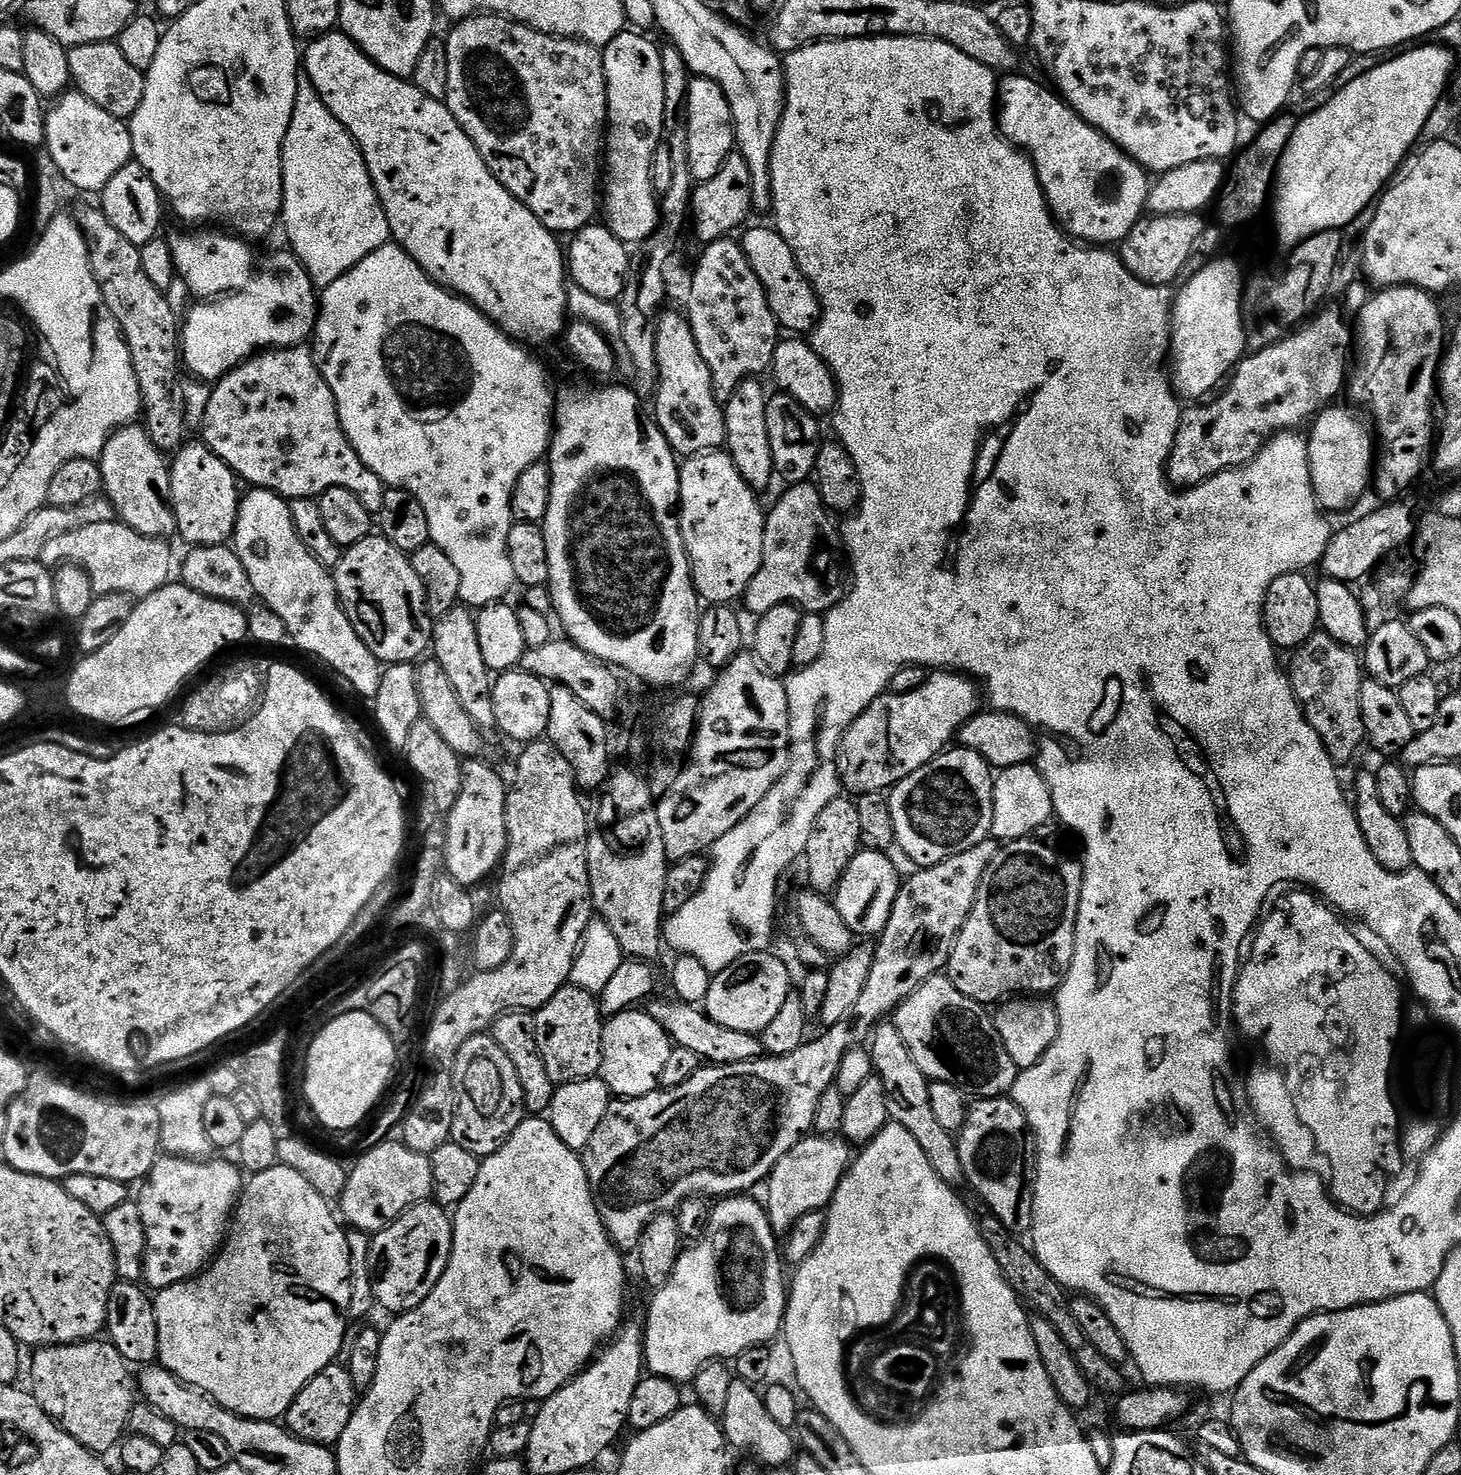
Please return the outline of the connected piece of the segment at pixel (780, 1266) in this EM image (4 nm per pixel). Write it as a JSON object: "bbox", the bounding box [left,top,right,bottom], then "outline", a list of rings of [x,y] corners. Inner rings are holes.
{"bbox":[643,1194,788,1386],"outline":[[[737,1194],[735,1196],[726,1196],[717,1199],[711,1205],[711,1212],[708,1218],[708,1224],[705,1226],[704,1234],[695,1242],[689,1243],[687,1247],[681,1251],[680,1256],[676,1260],[674,1270],[670,1274],[670,1278],[661,1288],[655,1289],[652,1301],[648,1304],[648,1320],[643,1321],[644,1325],[644,1363],[647,1371],[651,1375],[658,1376],[662,1379],[675,1381],[677,1385],[684,1386],[684,1383],[695,1381],[696,1375],[700,1373],[700,1369],[705,1364],[713,1362],[728,1362],[737,1356],[741,1356],[746,1350],[751,1348],[763,1348],[771,1345],[775,1336],[781,1335],[784,1326],[784,1315],[788,1309],[788,1294],[786,1291],[786,1276],[784,1280],[785,1261],[782,1259],[782,1248],[776,1240],[777,1233],[772,1231],[770,1222],[768,1221],[768,1213],[765,1205],[760,1204],[756,1200],[751,1200],[751,1195]]]}

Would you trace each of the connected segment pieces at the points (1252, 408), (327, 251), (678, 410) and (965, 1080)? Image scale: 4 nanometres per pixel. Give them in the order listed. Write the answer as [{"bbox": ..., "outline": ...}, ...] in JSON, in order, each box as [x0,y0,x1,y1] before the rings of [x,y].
[{"bbox":[1168,311,1354,490],"outline":[[[1321,311],[1311,322],[1285,335],[1284,339],[1269,349],[1245,355],[1236,365],[1226,387],[1211,402],[1183,409],[1174,438],[1174,450],[1170,450],[1168,459],[1168,481],[1173,488],[1177,490],[1197,488],[1219,472],[1228,472],[1232,468],[1249,464],[1273,436],[1278,436],[1281,432],[1307,429],[1312,421],[1329,407],[1330,402],[1339,401],[1336,399],[1342,396],[1350,379],[1349,356],[1350,347],[1354,342],[1354,332],[1349,321],[1347,324],[1338,313],[1323,312]]]},{"bbox":[282,75,392,289],"outline":[[[298,75],[298,90],[294,110],[290,118],[288,133],[284,139],[284,210],[282,213],[282,228],[288,235],[287,247],[302,262],[306,274],[310,274],[312,283],[317,289],[329,288],[342,274],[346,274],[366,254],[374,254],[383,244],[392,240],[390,222],[384,213],[382,202],[374,190],[374,182],[366,170],[366,162],[360,153],[360,147],[354,138],[326,110],[326,102],[314,90],[310,78]]]},{"bbox":[654,311,726,458],"outline":[[[661,311],[658,322],[658,370],[660,380],[656,384],[654,401],[656,400],[656,413],[654,419],[656,425],[662,430],[666,442],[670,442],[673,452],[677,457],[687,458],[699,456],[702,452],[714,452],[725,447],[726,422],[721,401],[717,400],[712,383],[710,382],[710,370],[706,366],[702,354],[698,354],[698,342],[694,342],[694,334],[688,325],[688,317],[683,311]]]},{"bbox":[894,974,1018,1100],"outline":[[[937,974],[924,981],[922,986],[918,986],[918,990],[914,990],[914,994],[910,994],[896,1009],[894,1023],[914,1062],[918,1062],[918,1070],[922,1070],[922,1074],[929,1081],[950,1082],[950,1086],[958,1086],[969,1097],[982,1100],[995,1096],[1007,1097],[1011,1093],[1018,1069],[1014,1058],[1006,1054],[1006,1046],[1002,1046],[995,1019],[985,1005],[966,998],[962,990],[955,988],[947,975]]]}]

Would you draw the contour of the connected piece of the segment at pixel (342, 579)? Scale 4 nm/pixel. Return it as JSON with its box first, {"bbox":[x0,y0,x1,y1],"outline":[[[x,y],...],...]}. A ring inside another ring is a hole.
{"bbox":[334,534,434,665],"outline":[[[379,534],[367,536],[362,542],[343,549],[334,575],[336,593],[340,605],[344,607],[346,618],[350,618],[354,630],[358,630],[358,638],[366,642],[366,646],[377,660],[385,665],[412,664],[425,655],[424,651],[426,653],[429,651],[434,618],[428,613],[428,596],[424,592],[418,574],[414,574],[411,559],[405,552],[398,550],[398,546],[394,546],[385,536]]]}

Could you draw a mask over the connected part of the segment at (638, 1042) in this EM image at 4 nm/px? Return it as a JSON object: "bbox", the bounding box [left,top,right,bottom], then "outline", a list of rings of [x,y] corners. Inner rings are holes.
{"bbox":[599,1010,673,1100],"outline":[[[629,1010],[618,1014],[611,1017],[603,1025],[602,1062],[599,1077],[606,1082],[606,1086],[612,1091],[613,1097],[625,1100],[642,1098],[660,1088],[662,1069],[664,1069],[665,1063],[670,1059],[670,1050],[673,1047],[668,1031],[662,1026],[658,1026],[658,1022],[654,1022],[654,1018],[647,1010]]]}

